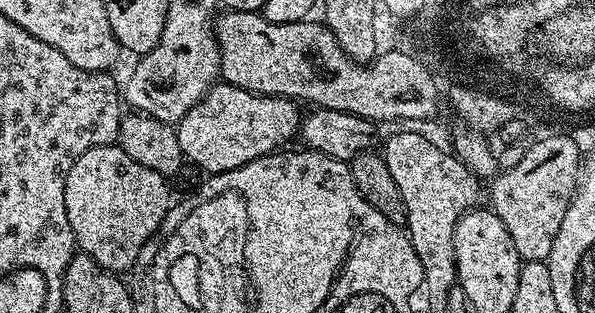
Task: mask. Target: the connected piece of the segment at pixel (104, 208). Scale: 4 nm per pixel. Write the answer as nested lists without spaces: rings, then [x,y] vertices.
[[[119,145],[95,147],[82,153],[82,157],[74,161],[70,173],[66,173],[66,217],[70,217],[70,229],[76,238],[77,248],[83,254],[94,257],[102,269],[117,273],[131,272],[138,261],[138,253],[142,253],[144,246],[154,238],[156,230],[168,215],[168,206],[172,203],[168,183],[169,180],[154,173],[154,169],[138,165],[138,161],[130,158]]]

